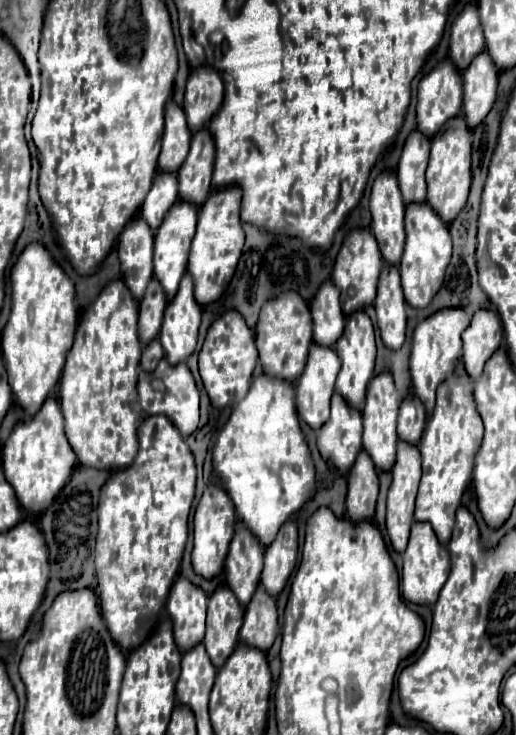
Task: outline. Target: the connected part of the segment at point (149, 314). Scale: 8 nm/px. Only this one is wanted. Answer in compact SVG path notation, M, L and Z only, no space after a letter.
M153 278L147 286L143 300L139 302L139 334L141 342L149 342L149 338L157 338L161 330L161 318L167 306L167 298L163 294L161 284Z

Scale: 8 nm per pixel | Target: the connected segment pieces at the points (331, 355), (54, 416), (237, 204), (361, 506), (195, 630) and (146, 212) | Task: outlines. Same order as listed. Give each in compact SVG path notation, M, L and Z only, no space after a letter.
M311 344L305 370L297 382L297 412L313 430L329 420L329 402L341 362L335 350Z
M47 398L41 410L27 422L15 426L11 436L3 446L3 472L5 480L15 490L17 502L31 514L43 514L53 498L69 482L69 474L77 466L77 456L73 454L65 432L63 432L63 414L55 398Z
M227 186L227 188L213 192L207 198L207 202L199 208L197 234L191 244L187 270L189 274L193 274L193 286L195 286L193 292L197 294L197 302L201 302L201 306L217 302L233 278L233 272L241 258L243 242L245 242L239 212L241 212L241 188L239 186Z
M367 452L357 456L355 466L349 472L349 492L345 516L351 522L371 522L375 516L375 504L379 494L377 470Z
M179 576L167 598L167 612L173 622L177 648L181 652L189 652L193 646L203 642L207 596L201 588Z
M157 172L153 186L141 206L141 216L153 232L161 226L169 208L177 202L177 178L169 172Z

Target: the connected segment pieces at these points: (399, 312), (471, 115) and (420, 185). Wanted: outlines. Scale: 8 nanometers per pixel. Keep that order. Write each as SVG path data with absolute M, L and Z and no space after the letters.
M385 264L381 272L375 310L383 344L391 350L399 350L405 340L407 318L405 318L405 298L401 290L401 278L395 266Z
M481 52L463 72L463 114L467 126L479 126L493 108L497 94L499 70L493 66L489 54Z
M415 130L403 146L403 154L397 166L397 180L405 206L423 204L426 201L425 171L429 160L429 146L431 140L419 130Z

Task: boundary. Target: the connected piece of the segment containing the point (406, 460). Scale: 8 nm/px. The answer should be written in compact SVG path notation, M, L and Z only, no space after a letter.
M399 442L397 446L397 462L393 466L393 484L389 488L387 496L387 532L389 540L395 552L403 554L407 548L409 540L409 530L413 524L413 510L415 510L415 496L417 496L417 486L421 480L421 454L417 446L411 446L407 442Z

